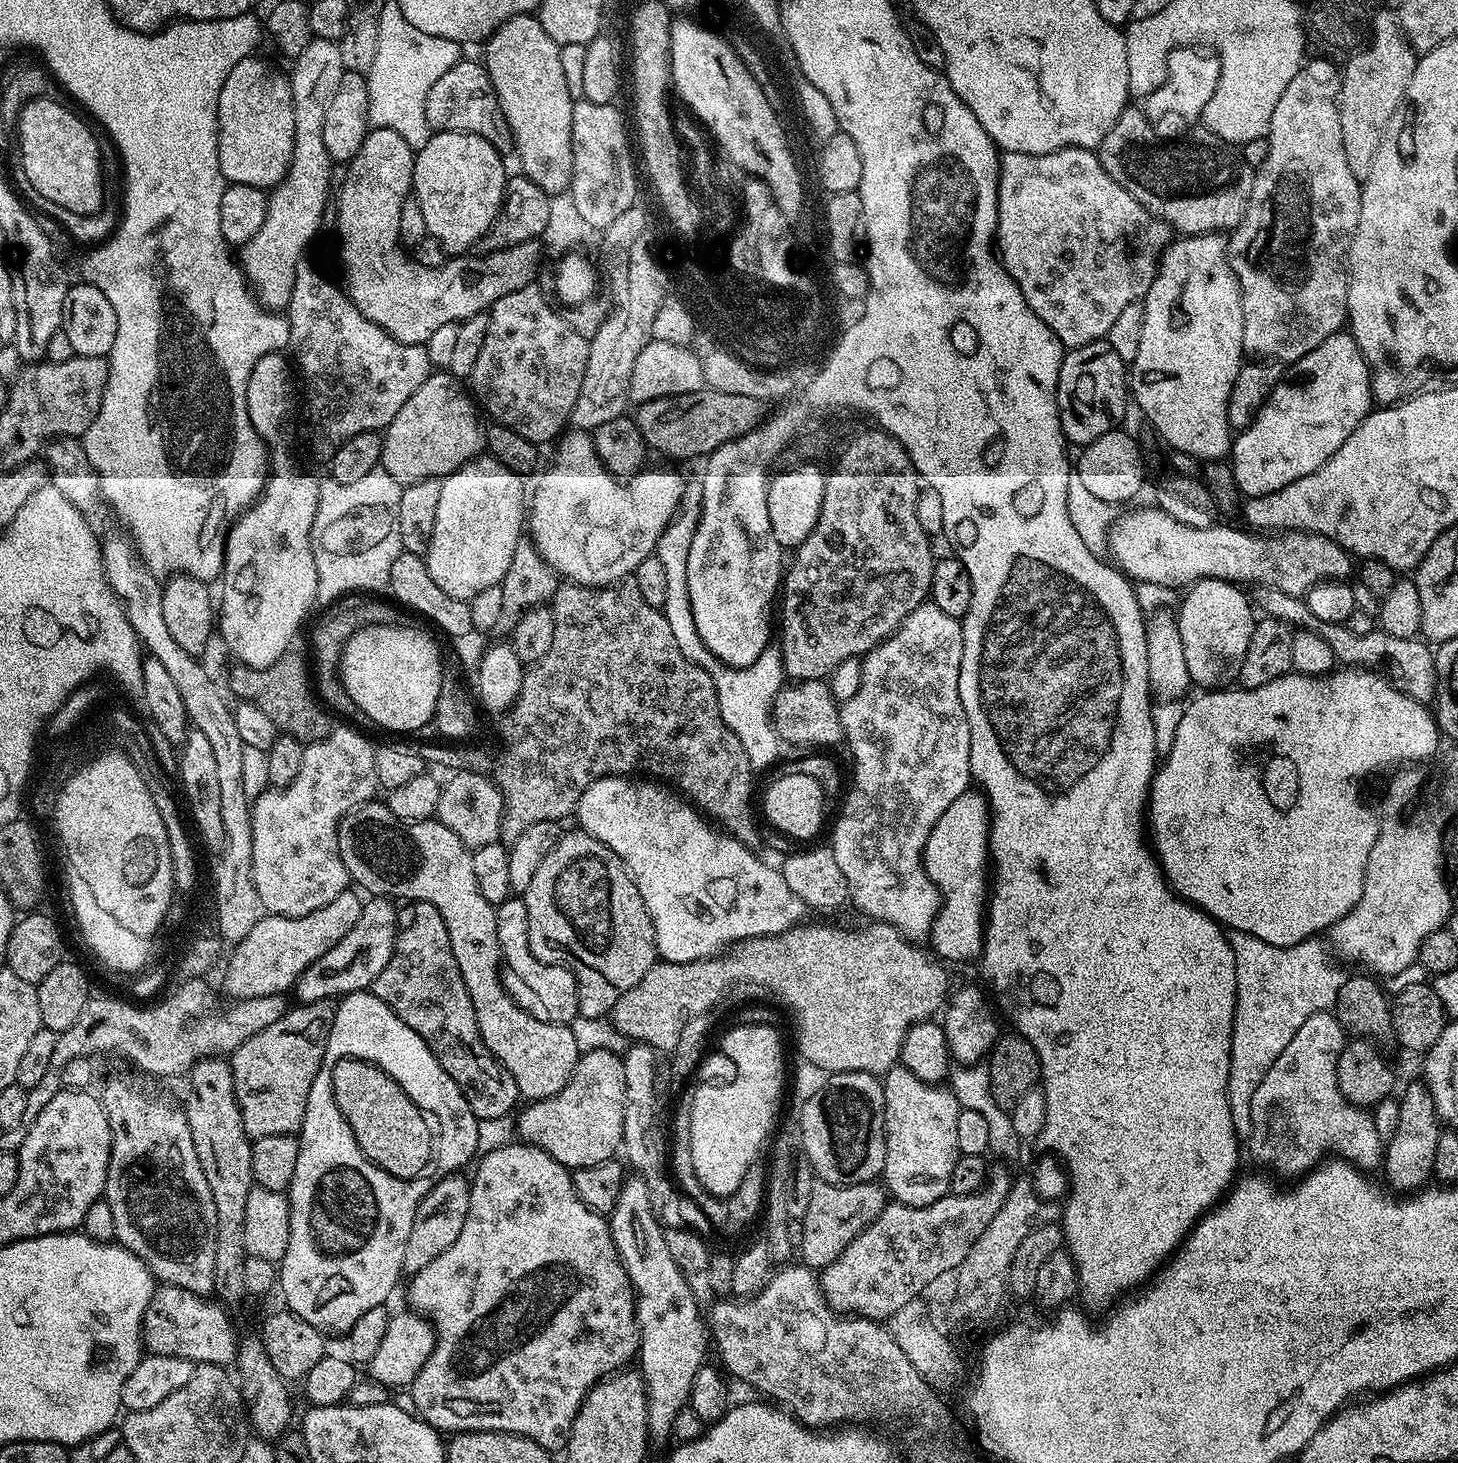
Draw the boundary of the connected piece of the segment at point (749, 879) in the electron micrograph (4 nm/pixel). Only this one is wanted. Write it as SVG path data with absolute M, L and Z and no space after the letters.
M604 776L584 791L574 816L575 819L580 819L579 827L583 831L589 832L591 836L598 838L598 842L614 850L614 854L618 854L620 861L628 867L628 873L632 875L632 881L638 886L638 894L642 894L642 902L646 902L646 910L652 919L656 955L661 961L670 964L689 964L695 960L707 960L708 957L719 956L725 950L745 940L753 940L759 936L781 936L787 928L794 928L805 919L806 905L802 902L802 898L798 898L798 894L794 894L794 890L790 890L790 886L786 886L786 878L779 867L771 868L770 865L763 864L756 857L757 853L753 849L735 840L727 831L713 826L683 795L677 794L671 787L655 779Z

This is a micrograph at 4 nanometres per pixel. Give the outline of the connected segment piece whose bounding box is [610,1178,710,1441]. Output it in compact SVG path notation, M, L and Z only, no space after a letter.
M639 1178L625 1179L617 1195L615 1206L610 1213L614 1246L628 1271L632 1288L636 1292L636 1324L640 1328L640 1350L638 1353L638 1371L644 1378L644 1389L648 1395L648 1435L653 1441L668 1440L672 1434L674 1418L678 1410L688 1407L690 1386L694 1386L694 1374L706 1363L704 1354L710 1350L710 1332L706 1327L706 1316L698 1308L698 1302L690 1292L678 1263L674 1262L654 1210L650 1206L650 1194Z

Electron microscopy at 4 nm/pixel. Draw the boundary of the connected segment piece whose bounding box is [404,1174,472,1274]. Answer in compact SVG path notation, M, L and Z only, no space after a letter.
M444 1174L432 1185L432 1189L425 1194L418 1210L414 1214L414 1226L410 1226L410 1238L406 1242L404 1255L404 1272L415 1274L422 1270L442 1250L446 1250L462 1234L462 1226L466 1222L466 1214L470 1210L470 1190L472 1185L469 1177L463 1174Z

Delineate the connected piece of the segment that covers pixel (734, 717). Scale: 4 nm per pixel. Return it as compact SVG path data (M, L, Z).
M770 646L762 650L755 662L745 668L724 666L719 670L721 672L717 671L714 679L720 717L738 738L738 742L742 742L742 750L746 750L746 758L750 758L753 769L770 767L782 749L780 735L776 733L776 726L772 722L772 704L786 683L779 647Z

